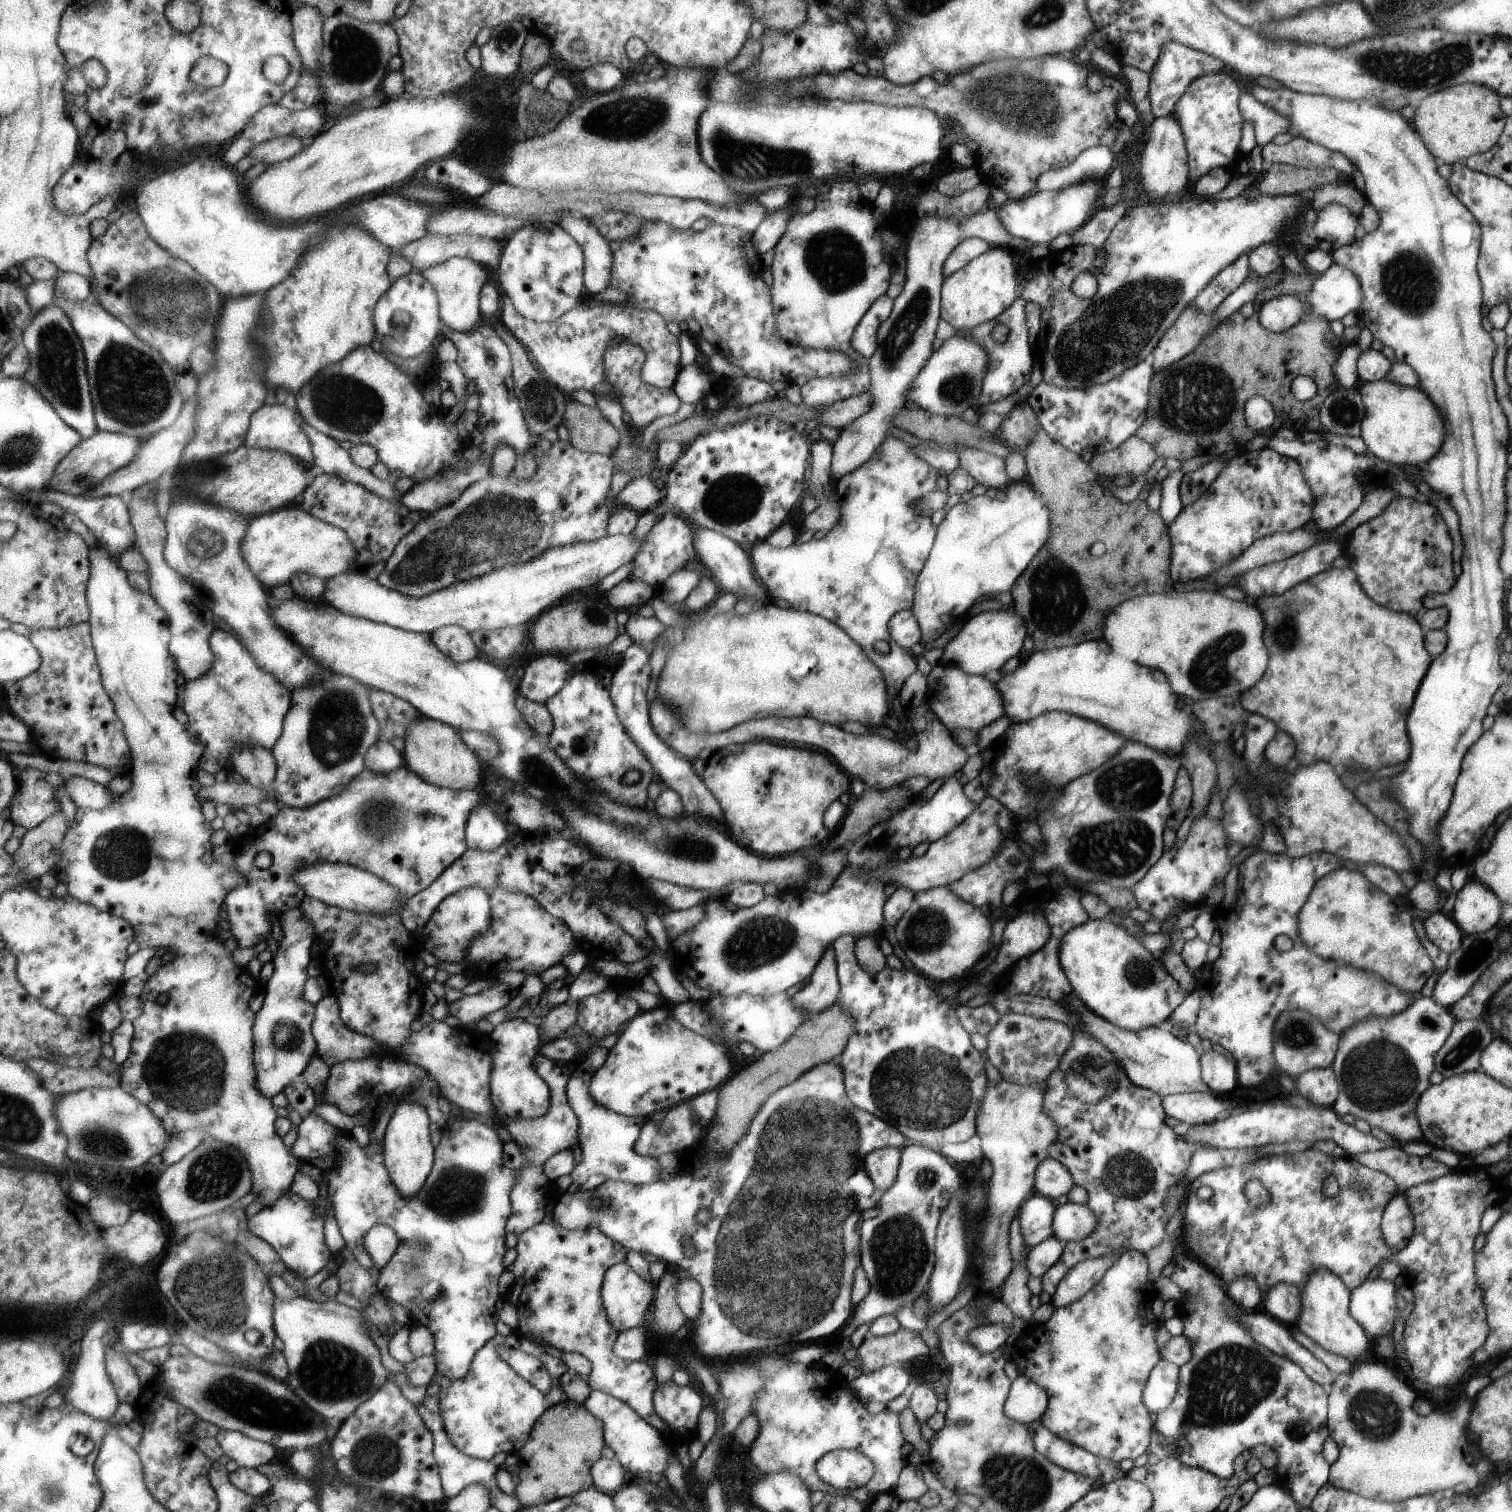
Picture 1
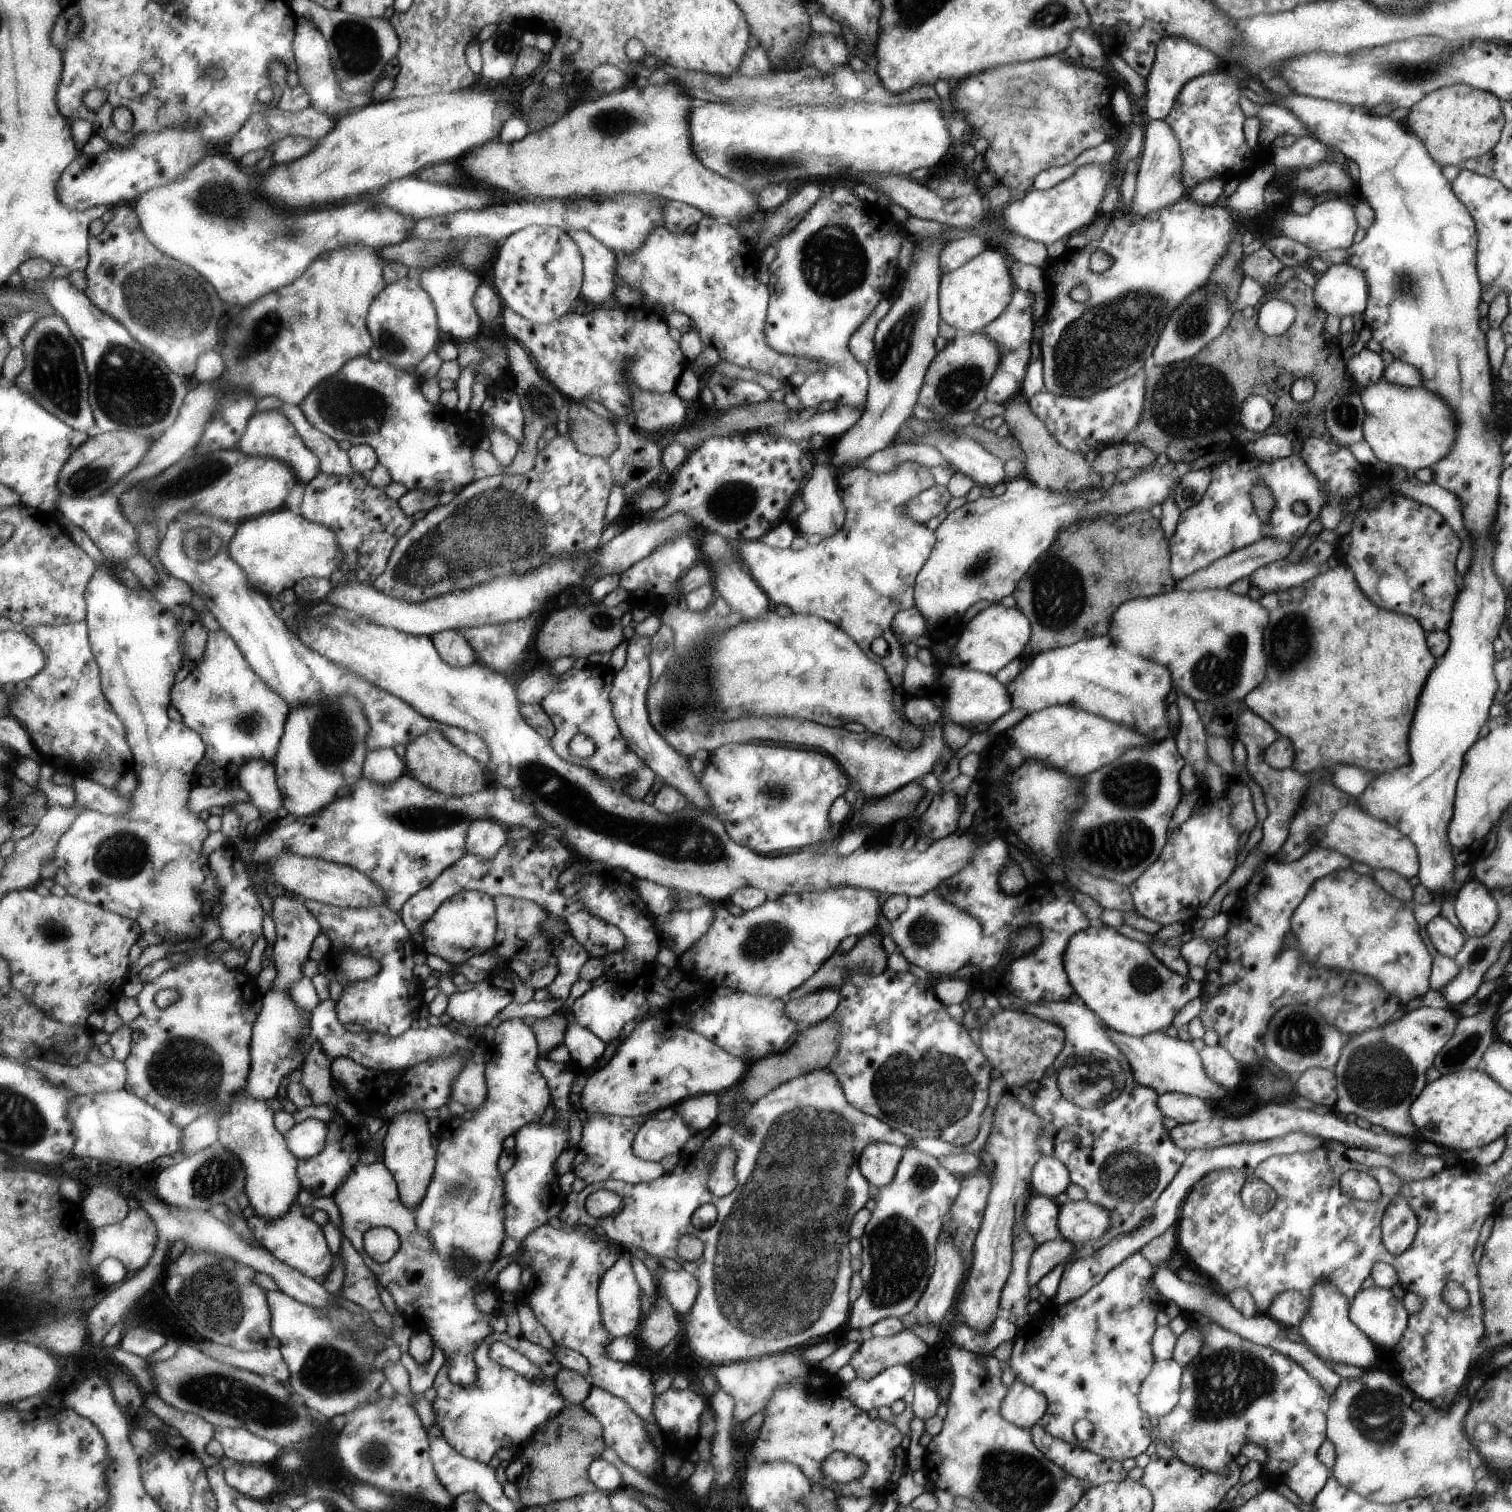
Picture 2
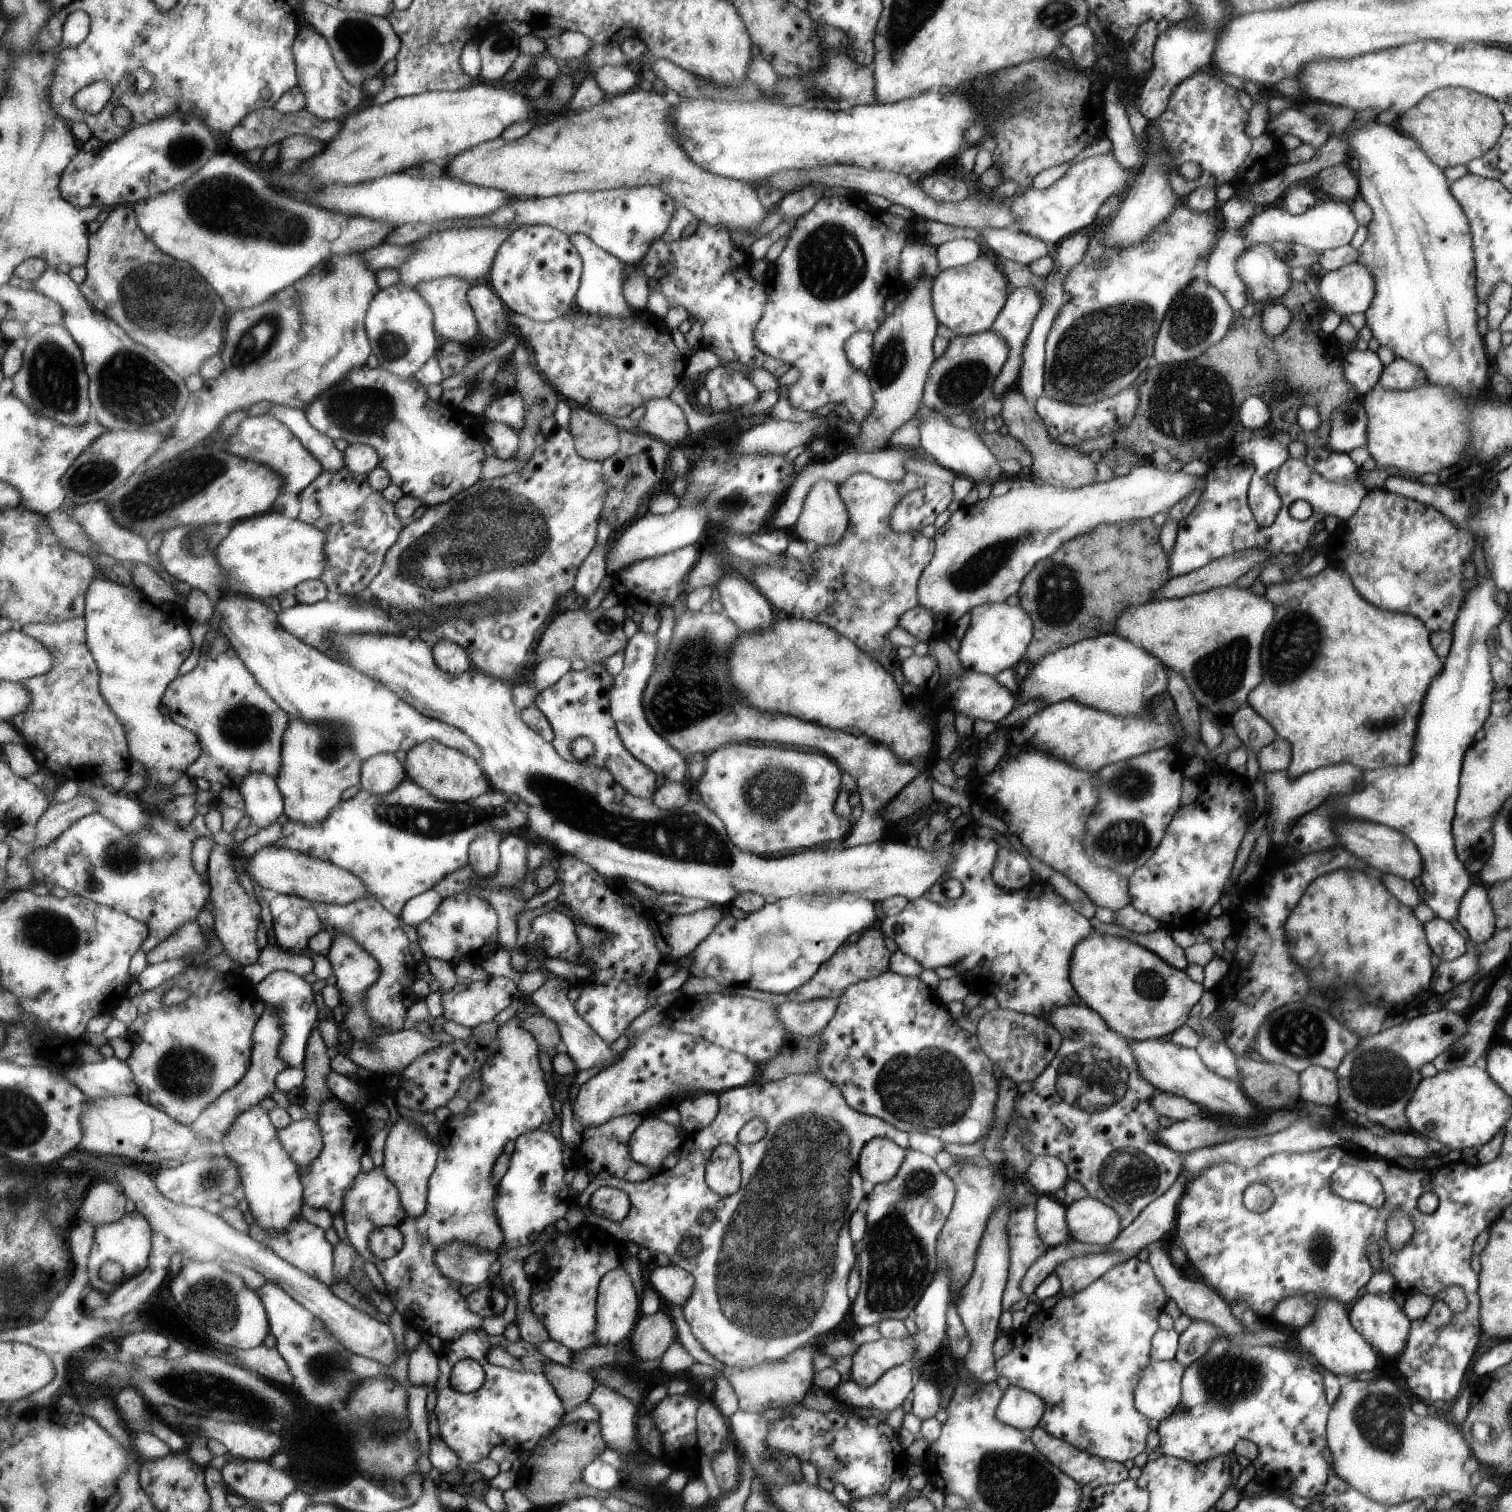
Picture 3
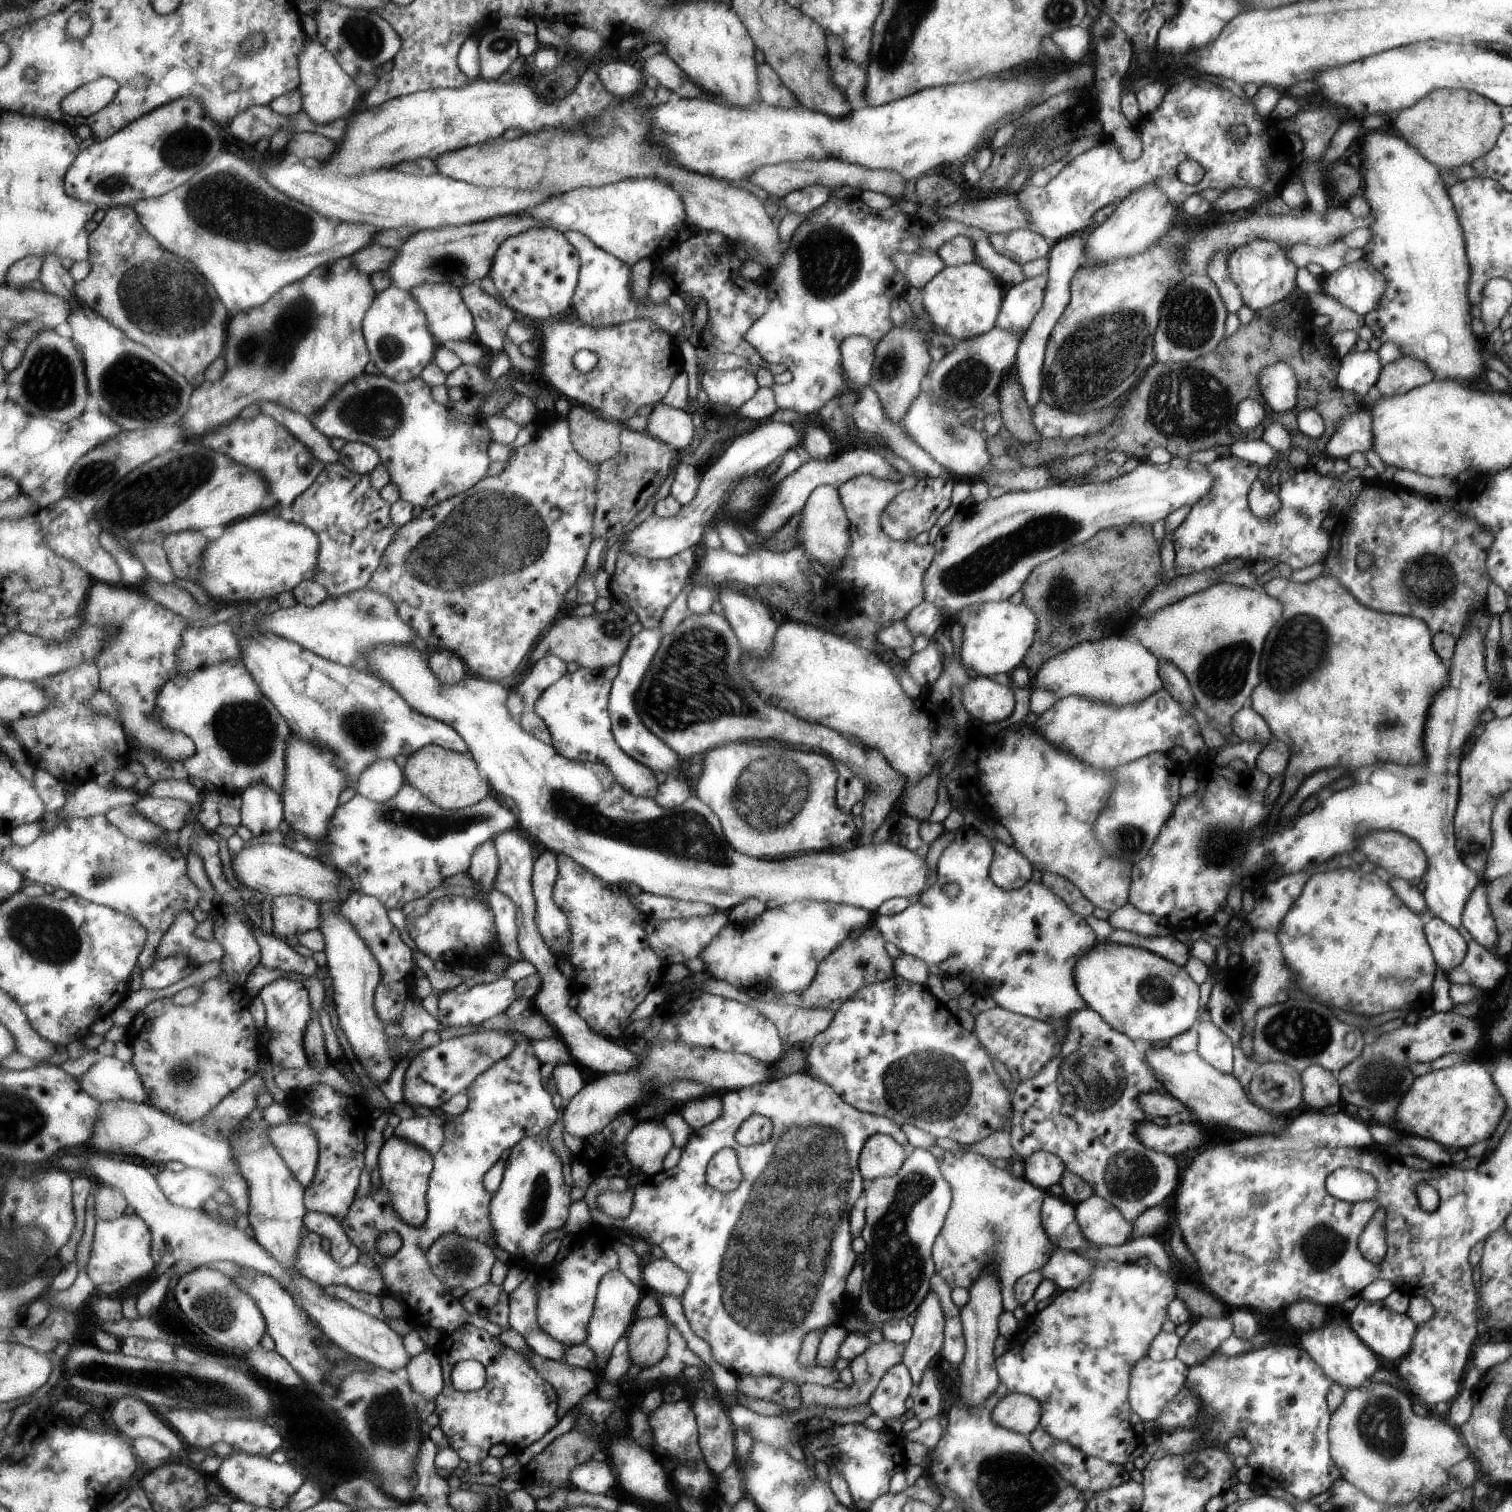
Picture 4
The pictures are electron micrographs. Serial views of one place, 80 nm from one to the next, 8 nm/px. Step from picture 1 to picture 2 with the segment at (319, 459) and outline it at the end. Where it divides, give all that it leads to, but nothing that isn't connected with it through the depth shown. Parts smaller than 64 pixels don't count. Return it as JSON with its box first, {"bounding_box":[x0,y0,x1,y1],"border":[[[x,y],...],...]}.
{"bounding_box":[280,404,359,476],"border":[[[284,404],[280,409],[296,424],[299,434],[320,458],[321,471],[330,475],[353,476],[359,474],[352,465],[348,451],[341,450],[339,444],[328,434],[311,424],[299,405]]]}

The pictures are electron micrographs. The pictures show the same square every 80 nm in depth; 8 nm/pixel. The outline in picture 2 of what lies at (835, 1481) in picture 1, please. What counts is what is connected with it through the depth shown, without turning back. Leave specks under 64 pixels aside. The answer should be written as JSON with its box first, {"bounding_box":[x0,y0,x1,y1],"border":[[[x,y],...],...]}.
{"bounding_box":[821,1451,866,1484],"border":[[[835,1451],[825,1457],[821,1464],[822,1474],[829,1481],[837,1484],[847,1484],[853,1479],[860,1479],[866,1469],[866,1464],[856,1456]]]}

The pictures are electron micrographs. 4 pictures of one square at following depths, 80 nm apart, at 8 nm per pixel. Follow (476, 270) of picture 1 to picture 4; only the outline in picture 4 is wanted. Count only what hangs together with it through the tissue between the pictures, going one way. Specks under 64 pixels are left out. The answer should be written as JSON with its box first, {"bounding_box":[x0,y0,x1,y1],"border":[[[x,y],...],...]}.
{"bounding_box":[411,282,476,346],"border":[[[425,282],[414,287],[411,292],[426,310],[430,331],[438,345],[443,346],[449,341],[470,341],[471,336],[476,334],[476,320],[470,306],[467,306],[462,287],[455,286],[452,282]]]}

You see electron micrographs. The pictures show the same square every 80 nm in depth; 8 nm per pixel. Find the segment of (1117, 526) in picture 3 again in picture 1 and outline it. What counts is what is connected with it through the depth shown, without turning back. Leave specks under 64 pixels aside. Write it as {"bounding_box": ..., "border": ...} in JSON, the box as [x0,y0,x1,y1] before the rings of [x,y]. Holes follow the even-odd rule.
{"bounding_box":[1009,424,1173,651],"border":[[[1039,424],[1035,436],[1030,440],[1030,444],[1022,450],[1021,455],[1026,464],[1025,481],[1029,483],[1029,486],[1031,486],[1035,492],[1038,492],[1038,494],[1046,500],[1051,514],[1050,536],[1042,548],[1038,550],[1039,558],[1037,558],[1036,554],[1032,559],[1033,562],[1030,562],[1030,564],[1026,566],[1025,572],[1023,572],[1009,588],[1012,598],[1011,610],[1025,620],[1026,630],[1034,642],[1035,651],[1078,645],[1085,640],[1091,640],[1091,638],[1097,638],[1097,640],[1099,640],[1099,638],[1101,638],[1101,626],[1103,626],[1103,622],[1105,622],[1105,616],[1107,616],[1117,604],[1121,604],[1123,600],[1133,598],[1133,596],[1137,597],[1142,594],[1167,592],[1173,589],[1173,580],[1169,578],[1169,546],[1171,546],[1169,527],[1162,521],[1157,511],[1152,511],[1145,501],[1139,499],[1122,503],[1113,497],[1107,488],[1100,486],[1098,482],[1099,475],[1095,474],[1095,471],[1089,464],[1083,462],[1078,454],[1072,453],[1070,450],[1067,450],[1066,447],[1055,442],[1050,436],[1047,436],[1047,433]],[[1093,542],[1101,542],[1101,544],[1104,544],[1105,551],[1099,557],[1092,556],[1089,553],[1089,547]]]}

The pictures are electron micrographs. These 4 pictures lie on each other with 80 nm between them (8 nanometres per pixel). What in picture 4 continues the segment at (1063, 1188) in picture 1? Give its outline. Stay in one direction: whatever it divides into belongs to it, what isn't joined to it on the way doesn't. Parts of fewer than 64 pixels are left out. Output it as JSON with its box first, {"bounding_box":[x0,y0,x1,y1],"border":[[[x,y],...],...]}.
{"bounding_box":[1018,1151,1064,1193],"border":[[[1033,1151],[1026,1159],[1018,1161],[1019,1174],[1046,1193],[1049,1186],[1062,1180],[1064,1170],[1062,1159],[1045,1151]]]}

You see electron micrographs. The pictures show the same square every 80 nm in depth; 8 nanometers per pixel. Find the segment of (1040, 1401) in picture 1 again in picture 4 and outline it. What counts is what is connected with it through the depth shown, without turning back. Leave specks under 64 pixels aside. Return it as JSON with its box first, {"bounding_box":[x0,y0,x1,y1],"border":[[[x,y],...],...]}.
{"bounding_box":[991,1392,1041,1436],"border":[[[1007,1392],[994,1406],[991,1418],[1000,1427],[1029,1436],[1033,1429],[1038,1428],[1041,1406],[1027,1395]]]}

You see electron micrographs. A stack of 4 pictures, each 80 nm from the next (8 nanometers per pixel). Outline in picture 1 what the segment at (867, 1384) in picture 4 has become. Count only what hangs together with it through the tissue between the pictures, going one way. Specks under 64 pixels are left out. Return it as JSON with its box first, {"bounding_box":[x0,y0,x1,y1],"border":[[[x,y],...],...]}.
{"bounding_box":[852,1327,928,1373],"border":[[[903,1327],[882,1337],[864,1338],[856,1349],[857,1357],[852,1364],[858,1366],[862,1373],[925,1355],[928,1350],[918,1332]]]}

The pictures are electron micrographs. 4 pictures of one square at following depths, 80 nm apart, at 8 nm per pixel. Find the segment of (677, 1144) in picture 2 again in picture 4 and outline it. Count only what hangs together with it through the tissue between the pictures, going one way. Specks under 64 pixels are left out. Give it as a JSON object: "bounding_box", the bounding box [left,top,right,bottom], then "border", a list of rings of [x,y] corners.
{"bounding_box":[626,1119,673,1176],"border":[[[656,1119],[639,1123],[626,1140],[628,1159],[647,1176],[663,1171],[663,1160],[673,1148],[671,1130]]]}

